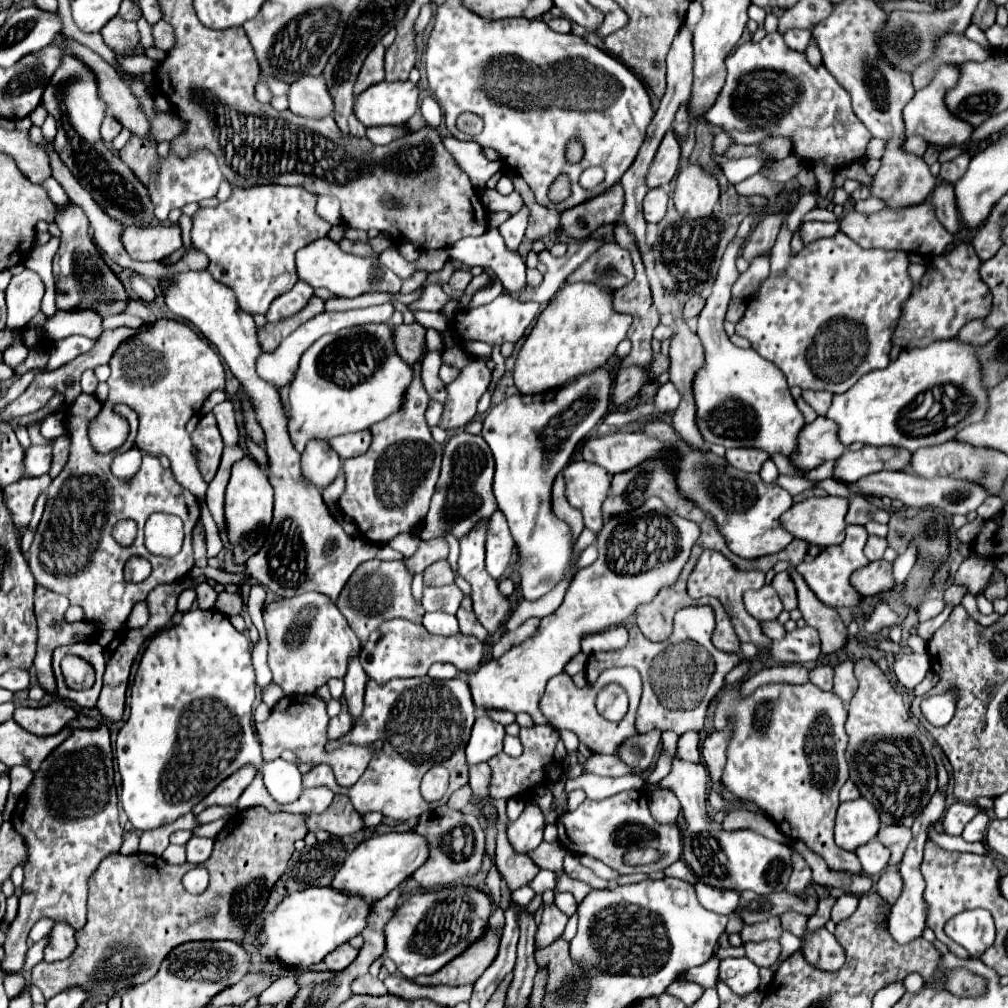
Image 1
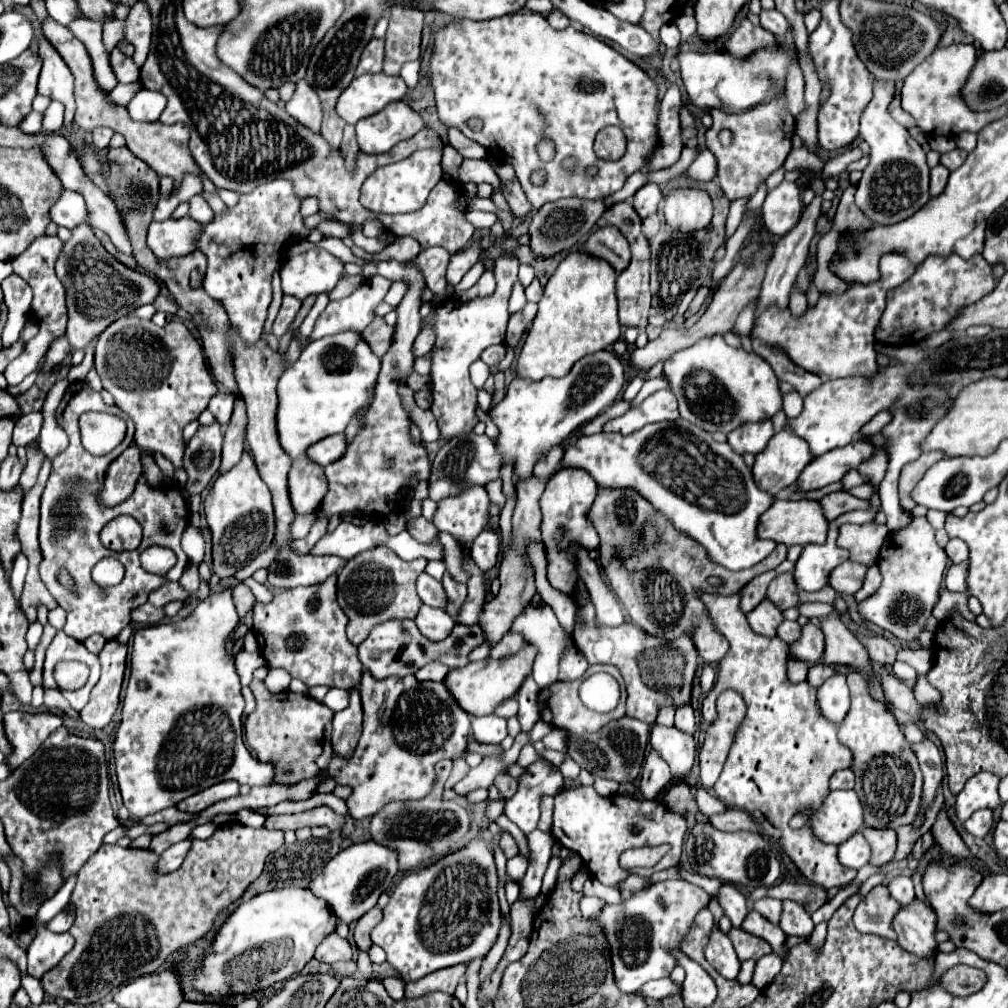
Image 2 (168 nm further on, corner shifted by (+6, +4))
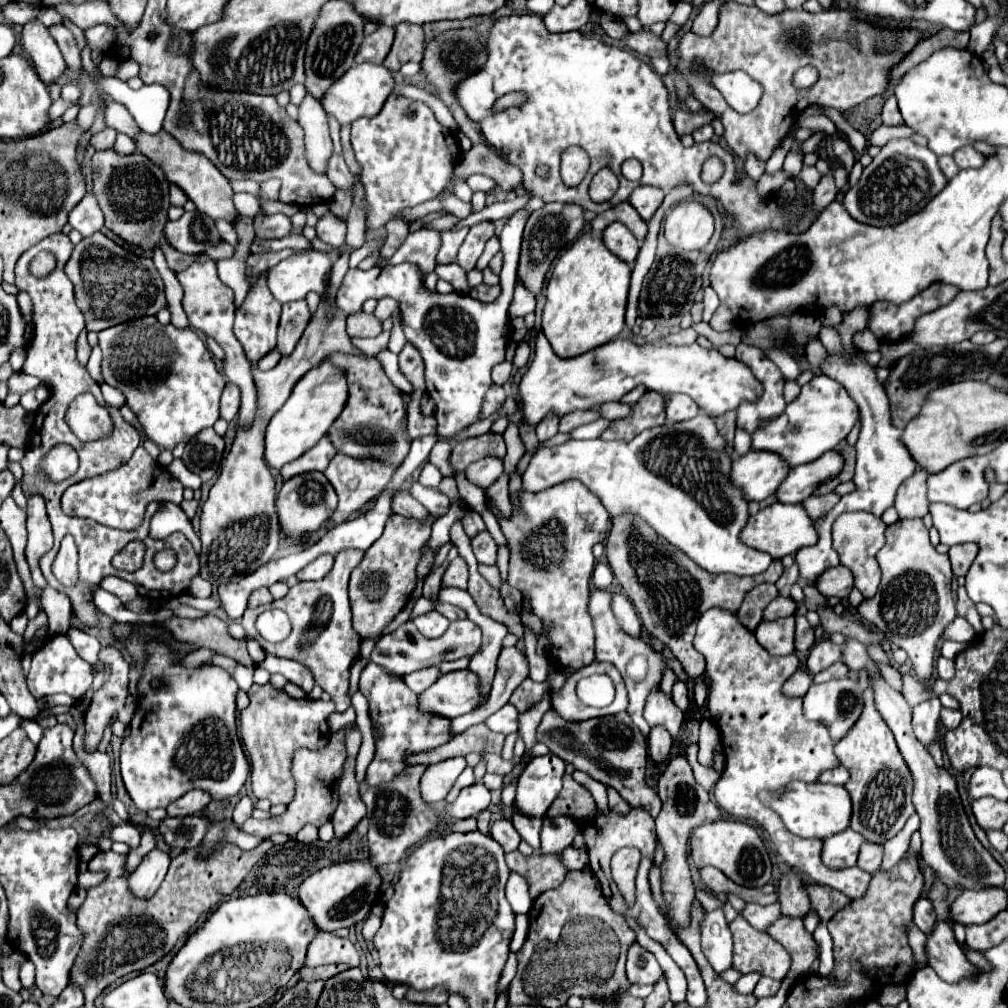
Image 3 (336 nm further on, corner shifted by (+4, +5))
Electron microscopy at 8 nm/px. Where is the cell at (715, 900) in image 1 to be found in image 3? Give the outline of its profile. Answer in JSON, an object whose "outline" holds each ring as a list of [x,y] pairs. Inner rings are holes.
{"outline":[[[779,902],[771,904],[771,906],[759,906],[759,904],[745,904],[741,916],[757,930],[765,930],[771,922],[775,922],[775,918],[781,916],[779,910]]]}

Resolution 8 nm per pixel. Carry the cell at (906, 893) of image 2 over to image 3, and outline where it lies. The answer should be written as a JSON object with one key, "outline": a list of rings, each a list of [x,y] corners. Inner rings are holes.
{"outline":[[[921,896],[915,904],[913,904],[913,922],[919,926],[919,930],[923,930],[925,934],[931,932],[931,924],[935,924],[935,912],[931,902]]]}

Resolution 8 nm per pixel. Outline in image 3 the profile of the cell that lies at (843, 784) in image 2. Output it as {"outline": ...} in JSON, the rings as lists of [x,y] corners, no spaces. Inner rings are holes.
{"outline":[[[837,766],[837,768],[833,768],[833,770],[827,770],[827,772],[823,772],[821,774],[821,778],[819,778],[819,782],[827,782],[827,784],[847,784],[847,780],[851,778],[851,774],[849,774],[849,770],[845,768],[845,766]]]}

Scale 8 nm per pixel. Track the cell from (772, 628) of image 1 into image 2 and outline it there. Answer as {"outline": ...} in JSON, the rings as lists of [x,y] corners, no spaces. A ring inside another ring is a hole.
{"outline":[[[783,621],[777,629],[777,635],[785,641],[785,643],[795,643],[801,637],[801,625],[797,621]]]}

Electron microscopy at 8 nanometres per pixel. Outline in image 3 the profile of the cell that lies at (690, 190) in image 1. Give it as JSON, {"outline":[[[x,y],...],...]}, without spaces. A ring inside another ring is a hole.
{"outline":[[[697,200],[675,204],[665,218],[665,238],[683,250],[703,250],[713,236],[713,216]]]}

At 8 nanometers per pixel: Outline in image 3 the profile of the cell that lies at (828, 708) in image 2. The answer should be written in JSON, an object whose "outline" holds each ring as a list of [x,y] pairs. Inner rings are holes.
{"outline":[[[845,676],[841,680],[829,680],[825,684],[811,684],[809,692],[803,698],[803,714],[807,720],[817,720],[827,726],[831,738],[837,742],[847,734],[847,730],[855,724],[855,718],[859,718],[863,710],[863,698],[861,698],[863,686],[857,678]]]}

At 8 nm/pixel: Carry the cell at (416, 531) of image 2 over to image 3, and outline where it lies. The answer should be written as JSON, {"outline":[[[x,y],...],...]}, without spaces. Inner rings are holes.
{"outline":[[[401,490],[399,494],[395,494],[393,512],[395,512],[395,514],[401,514],[401,516],[405,516],[405,518],[421,520],[421,522],[425,522],[425,520],[429,518],[425,506],[419,504],[419,502],[415,502],[415,498],[413,498],[407,490]]]}

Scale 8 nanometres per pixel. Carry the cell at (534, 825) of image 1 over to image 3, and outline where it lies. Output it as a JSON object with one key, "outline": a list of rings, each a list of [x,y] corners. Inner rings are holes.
{"outline":[[[555,754],[535,756],[517,780],[515,810],[531,818],[543,818],[561,790],[565,762]]]}

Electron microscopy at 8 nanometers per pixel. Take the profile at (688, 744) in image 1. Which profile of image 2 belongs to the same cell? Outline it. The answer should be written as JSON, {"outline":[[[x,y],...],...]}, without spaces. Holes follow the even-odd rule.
{"outline":[[[691,705],[677,707],[677,709],[675,709],[675,725],[677,725],[681,731],[689,733],[689,735],[695,733],[697,725],[695,725],[695,715],[693,715],[693,707],[691,707]]]}

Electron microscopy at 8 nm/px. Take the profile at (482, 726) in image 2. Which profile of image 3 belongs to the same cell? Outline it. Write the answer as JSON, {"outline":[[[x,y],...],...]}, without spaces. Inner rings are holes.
{"outline":[[[507,704],[503,706],[501,710],[497,710],[495,714],[491,714],[487,718],[487,728],[493,730],[493,732],[501,732],[501,734],[511,734],[511,732],[517,732],[517,710]]]}

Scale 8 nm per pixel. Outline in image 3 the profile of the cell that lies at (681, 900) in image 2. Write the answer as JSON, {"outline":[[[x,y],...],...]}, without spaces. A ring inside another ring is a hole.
{"outline":[[[633,942],[627,950],[627,978],[631,984],[655,984],[663,976],[657,958]]]}

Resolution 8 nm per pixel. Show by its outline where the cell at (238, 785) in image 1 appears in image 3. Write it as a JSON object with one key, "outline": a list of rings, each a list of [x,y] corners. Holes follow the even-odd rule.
{"outline":[[[191,790],[185,796],[181,796],[179,800],[171,802],[171,806],[167,806],[167,814],[169,816],[191,816],[201,812],[209,802],[211,802],[211,794],[205,790]]]}

